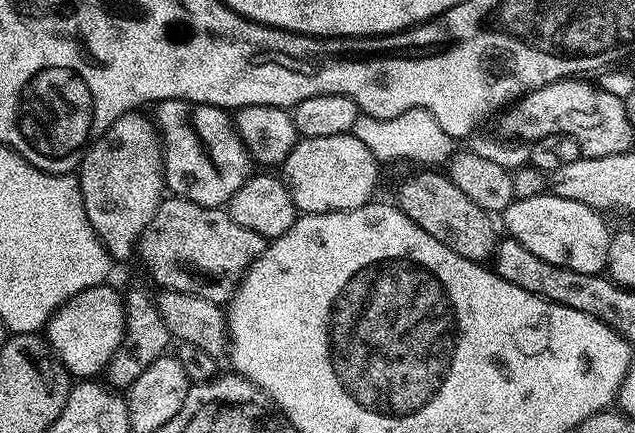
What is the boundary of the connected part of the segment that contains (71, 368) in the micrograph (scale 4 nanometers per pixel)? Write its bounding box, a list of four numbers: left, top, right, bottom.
[47,284,125,380]

